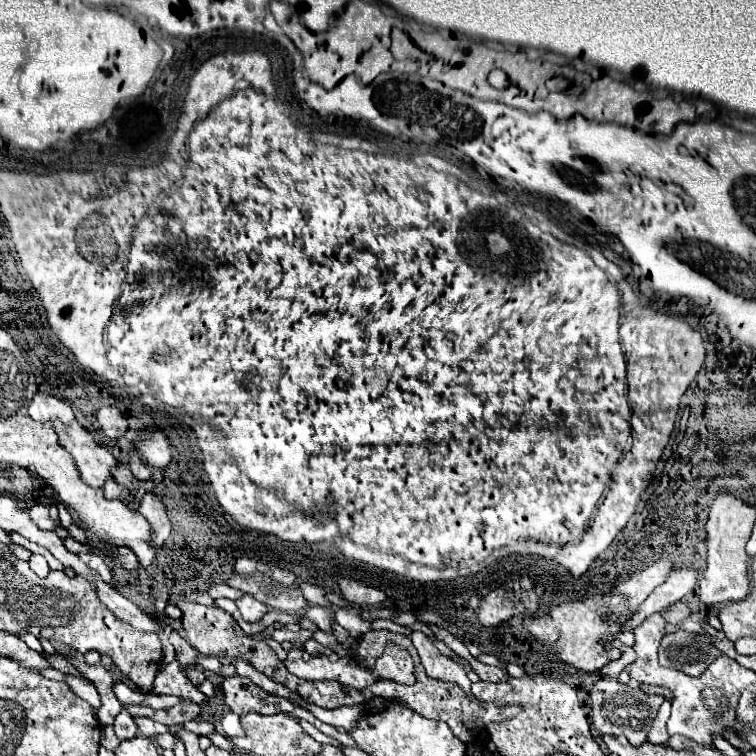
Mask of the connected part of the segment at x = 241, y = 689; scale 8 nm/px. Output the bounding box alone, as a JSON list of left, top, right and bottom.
[221,675,357,748]

